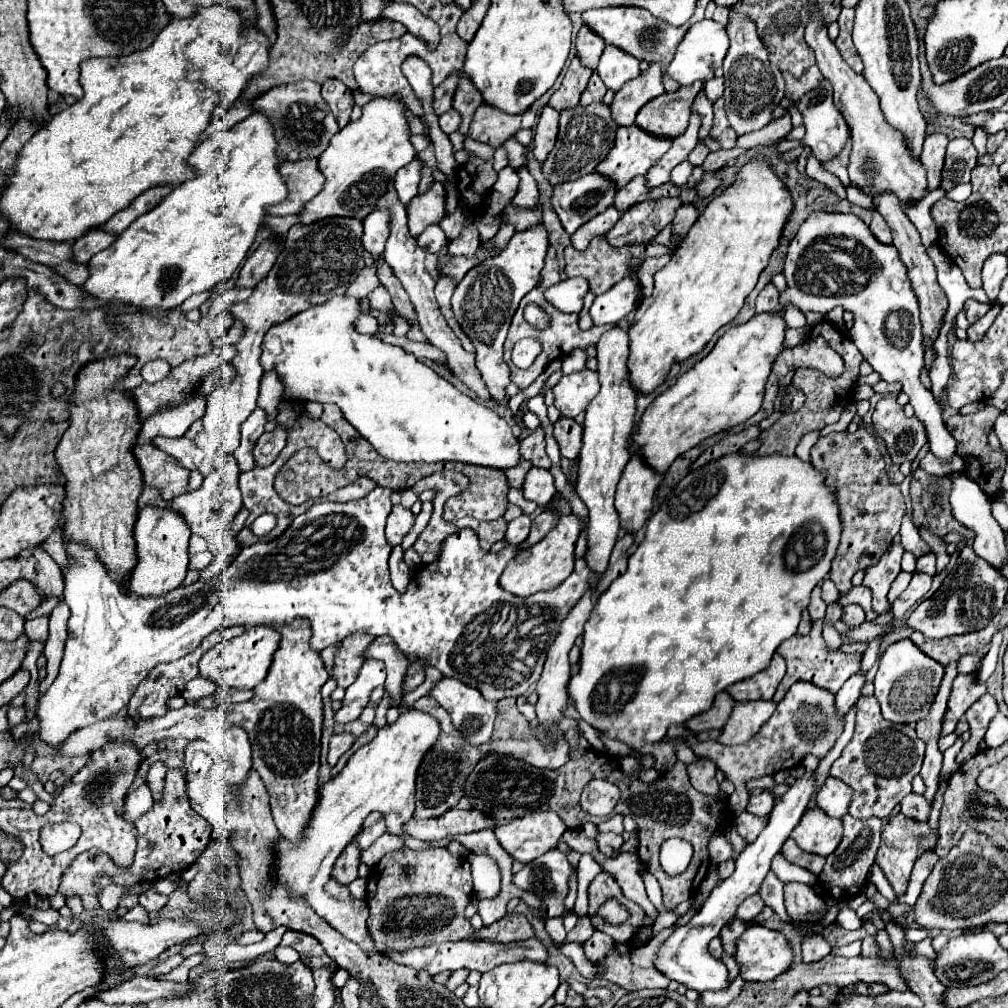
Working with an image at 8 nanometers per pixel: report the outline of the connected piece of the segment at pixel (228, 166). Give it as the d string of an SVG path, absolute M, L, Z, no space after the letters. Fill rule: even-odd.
M259 111L239 121L225 133L213 133L191 153L189 165L193 165L199 175L177 185L157 207L133 221L111 247L93 255L89 261L91 277L81 285L83 291L97 297L99 305L119 301L131 303L139 309L175 309L187 297L209 291L217 283L229 279L253 245L257 231L267 217L267 207L283 203L289 195L285 179L279 173L281 157L277 149L279 143L275 139L273 123Z

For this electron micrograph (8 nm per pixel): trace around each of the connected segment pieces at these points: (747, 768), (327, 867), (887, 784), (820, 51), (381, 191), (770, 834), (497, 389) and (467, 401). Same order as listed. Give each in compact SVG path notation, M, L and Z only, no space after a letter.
M797 681L793 687L787 691L785 699L777 705L775 713L771 719L761 727L761 731L747 743L735 745L735 747L725 747L719 741L705 741L697 743L695 735L689 735L687 727L671 727L667 736L685 735L685 743L691 745L695 755L699 757L709 757L719 765L719 769L725 773L725 777L735 785L733 795L729 797L729 807L733 813L733 819L739 817L745 807L747 807L747 781L749 779L759 779L765 775L775 775L781 769L795 769L801 765L801 759L807 755L815 755L823 759L843 733L845 721L837 715L835 707L835 695L827 689L821 689L813 683L807 681Z
M421 709L403 711L395 723L387 723L383 729L379 729L373 741L357 749L337 777L321 787L321 803L317 803L313 823L309 823L309 831L305 833L305 841L299 845L291 845L287 839L279 839L277 843L277 879L281 883L287 883L295 895L305 895L309 899L309 905L331 927L337 927L337 931L341 931L347 939L355 941L363 951L375 951L373 939L369 937L365 927L369 911L367 903L363 900L342 902L329 899L329 895L325 895L321 887L325 885L325 879L329 879L339 853L361 831L361 823L371 811L384 813L386 832L399 835L408 848L432 848L425 841L409 837L403 831L403 823L411 819L415 811L417 769L423 757L437 743L439 735L441 725L433 715Z
M861 697L855 705L859 707L855 735L843 749L841 757L831 765L831 775L853 787L853 799L849 805L853 817L867 819L875 815L887 819L893 807L911 793L911 781L923 763L925 743L917 737L913 727L885 721L875 697Z
M813 13L813 19L805 29L805 41L815 51L817 67L833 87L835 107L841 111L851 131L851 147L853 147L849 157L851 183L859 185L871 197L881 191L893 191L901 199L901 203L905 199L913 199L913 195L917 195L919 201L927 191L925 169L921 167L919 161L913 163L913 159L909 159L905 147L901 147L901 135L897 135L897 131L893 131L893 127L885 123L885 117L881 115L879 109L879 99L875 91L869 87L869 83L865 83L865 77L861 73L855 73L845 63L845 59L841 59L837 47L827 37L827 27L823 25L821 15Z
M399 95L373 97L357 121L345 125L319 157L319 169L325 175L321 195L313 197L301 211L301 223L311 223L323 217L367 217L377 201L387 193L395 173L405 167L415 155L407 105Z
M807 771L803 777L799 777L795 781L795 785L789 787L789 791L781 797L781 801L773 807L771 817L767 827L763 829L763 833L757 837L757 841L749 843L747 849L737 857L735 861L735 871L731 877L727 877L721 885L717 885L713 889L713 893L709 895L709 899L703 903L701 913L697 913L687 925L675 929L659 947L653 965L667 975L669 979L675 979L679 983L683 983L689 989L695 991L723 991L727 989L729 983L729 973L727 967L723 963L719 963L715 957L711 957L711 953L707 951L707 943L719 935L719 931L735 917L737 907L749 897L759 893L763 879L767 877L769 869L771 869L771 861L773 857L781 851L783 843L787 841L789 833L793 831L793 827L799 823L799 819L803 817L807 803L815 791L813 787L815 781L815 771Z
M545 225L529 227L529 231L515 233L509 245L495 257L469 269L469 273L457 285L451 305L455 319L461 323L465 335L473 341L477 353L477 367L497 403L505 401L505 389L511 383L509 365L503 359L503 343L509 331L511 319L519 307L519 301L539 283L539 273L543 269L543 259L549 247L549 231Z
M335 295L335 299L329 299L323 305L313 305L267 331L263 339L261 367L265 371L277 371L283 383L283 401L293 399L337 405L343 417L375 447L375 451L391 461L461 461L497 469L509 469L517 465L521 457L519 441L503 417L469 395L457 391L453 383L443 379L403 347L383 343L377 335L359 333L355 329L359 315L359 299L349 295Z

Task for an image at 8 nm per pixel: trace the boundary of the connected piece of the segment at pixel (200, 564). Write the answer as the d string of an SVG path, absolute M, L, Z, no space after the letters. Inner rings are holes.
M209 551L197 553L190 557L188 570L203 570L213 560L213 555Z

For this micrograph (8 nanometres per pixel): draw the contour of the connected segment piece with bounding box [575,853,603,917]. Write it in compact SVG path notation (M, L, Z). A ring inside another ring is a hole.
M583 853L579 867L577 867L577 883L579 883L579 897L575 903L575 911L579 917L585 917L585 907L587 907L587 887L589 883L603 871L603 867L593 859L593 855Z

